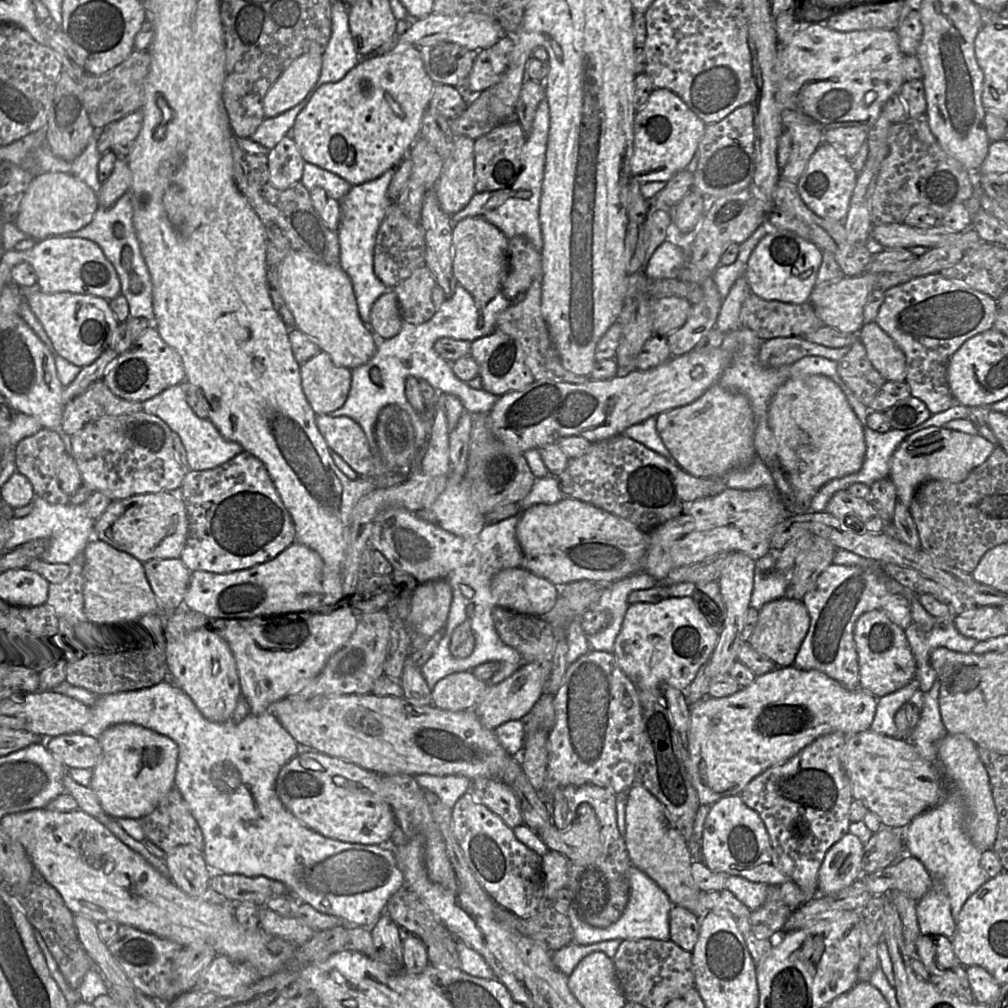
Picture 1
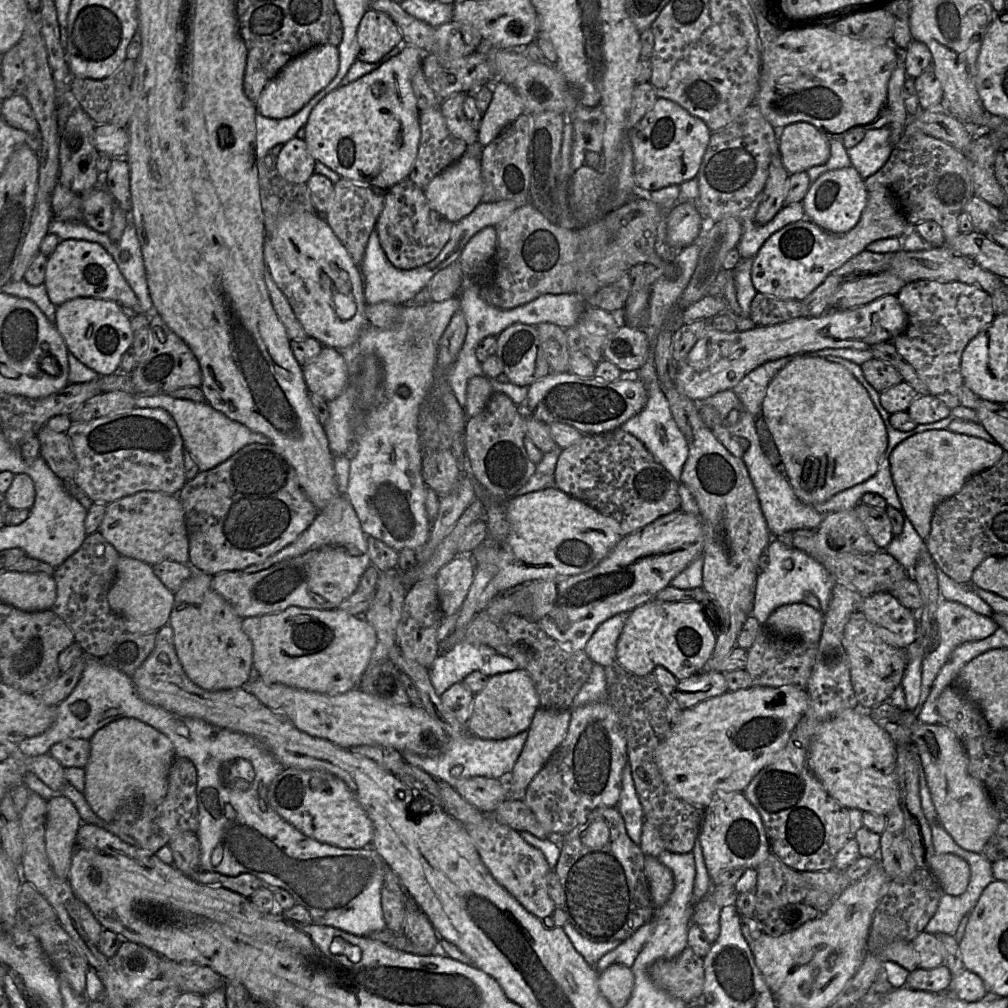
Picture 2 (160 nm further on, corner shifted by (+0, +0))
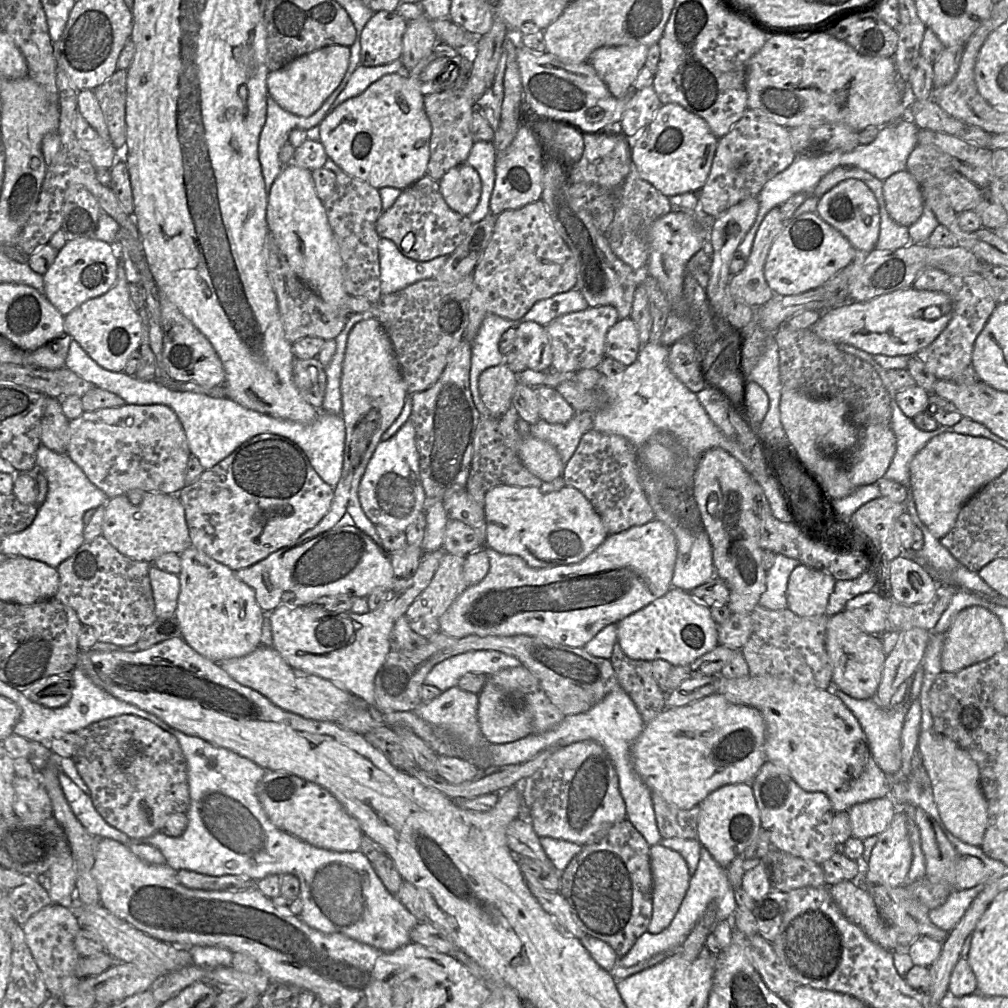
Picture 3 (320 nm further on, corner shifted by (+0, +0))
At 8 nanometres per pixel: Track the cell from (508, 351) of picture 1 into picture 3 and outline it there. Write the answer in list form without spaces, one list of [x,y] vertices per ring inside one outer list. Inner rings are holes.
[[[523,322],[516,328],[514,351],[521,356],[527,369],[545,372],[552,366],[551,342],[545,327],[536,322]]]

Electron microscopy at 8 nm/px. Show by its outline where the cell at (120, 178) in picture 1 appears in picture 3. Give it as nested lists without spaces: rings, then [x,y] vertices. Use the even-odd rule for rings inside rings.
[[[119,258],[117,279],[105,294],[89,299],[64,316],[66,332],[102,368],[123,372],[129,356],[139,349],[142,322],[139,312],[132,308],[123,261]]]

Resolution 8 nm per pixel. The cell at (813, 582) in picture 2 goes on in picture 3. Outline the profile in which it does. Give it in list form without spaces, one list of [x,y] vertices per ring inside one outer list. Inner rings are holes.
[[[776,554],[773,566],[766,572],[765,591],[758,605],[769,610],[786,609],[788,579],[794,568],[800,564],[797,559]]]

